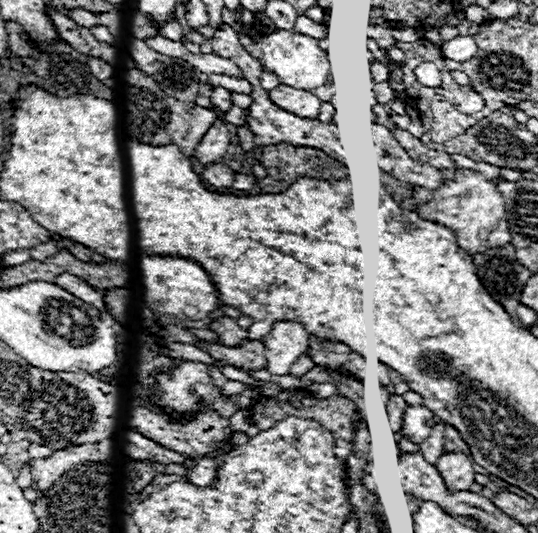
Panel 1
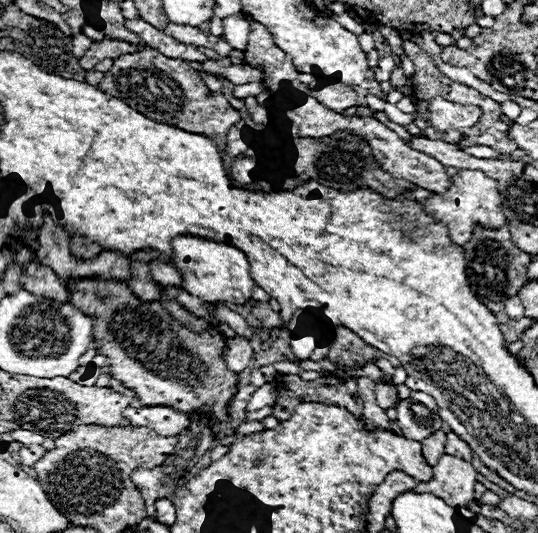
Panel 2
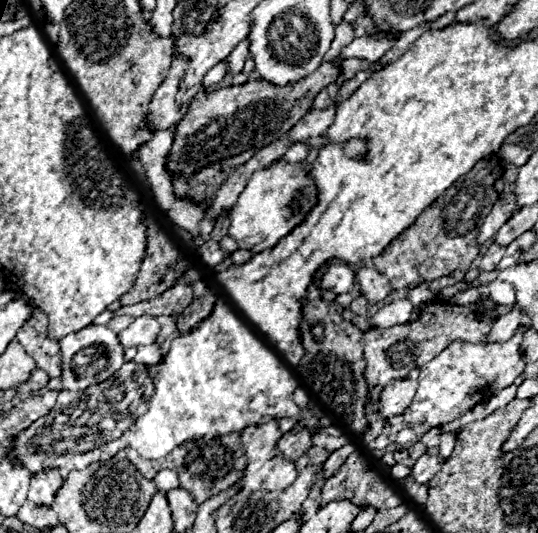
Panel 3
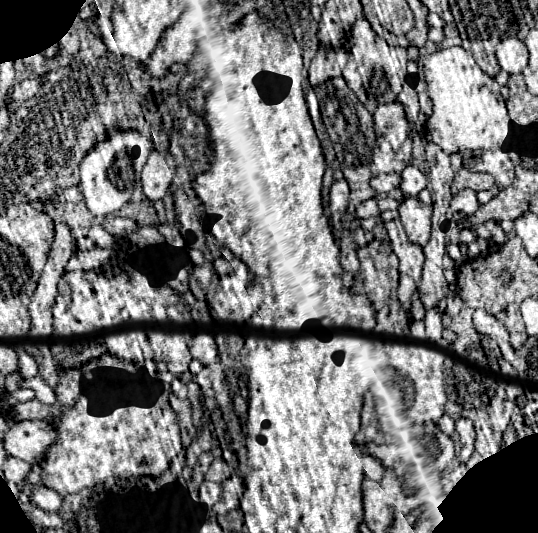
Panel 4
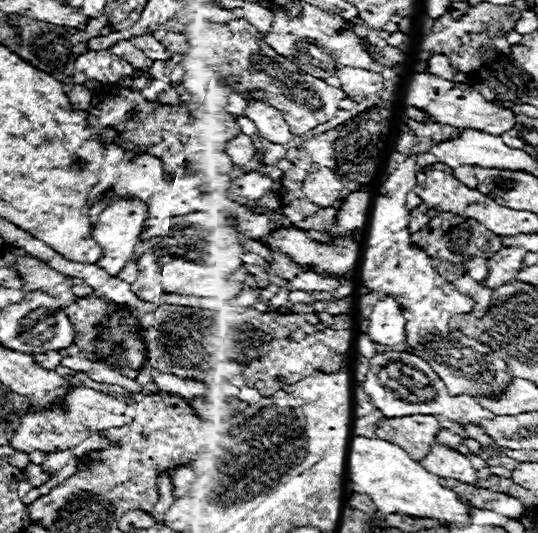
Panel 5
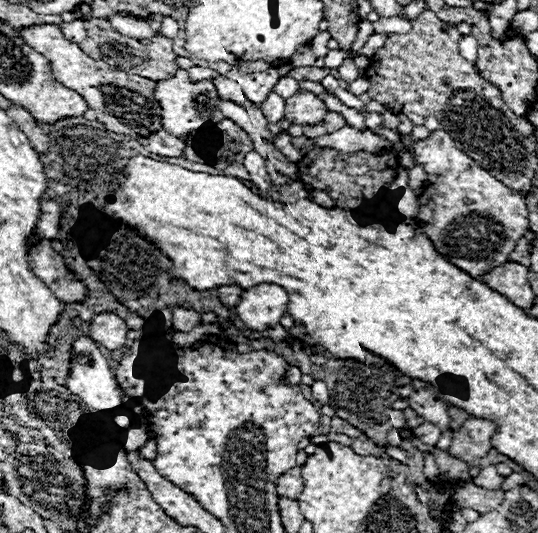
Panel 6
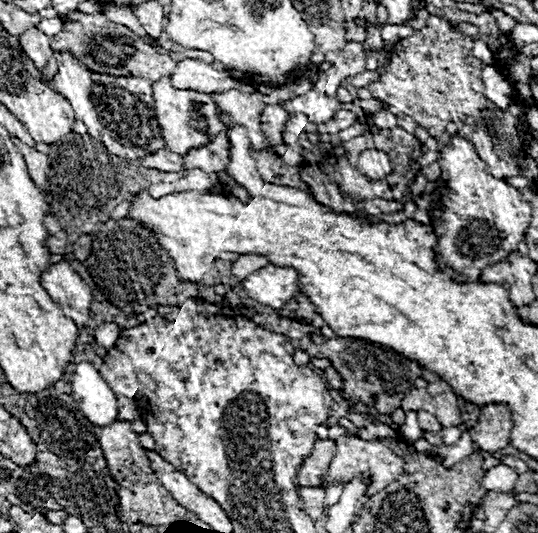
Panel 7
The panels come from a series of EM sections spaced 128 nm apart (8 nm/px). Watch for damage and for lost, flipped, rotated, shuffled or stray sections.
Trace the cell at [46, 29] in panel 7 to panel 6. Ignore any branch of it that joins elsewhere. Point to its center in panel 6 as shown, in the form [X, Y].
[75, 32]

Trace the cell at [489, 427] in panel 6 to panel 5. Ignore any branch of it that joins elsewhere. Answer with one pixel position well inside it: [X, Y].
[445, 463]

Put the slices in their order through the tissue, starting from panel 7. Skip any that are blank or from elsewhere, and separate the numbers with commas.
7, 6, 4, 1, 2, 3, 5

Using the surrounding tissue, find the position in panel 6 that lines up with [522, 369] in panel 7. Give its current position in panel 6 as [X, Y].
[511, 371]

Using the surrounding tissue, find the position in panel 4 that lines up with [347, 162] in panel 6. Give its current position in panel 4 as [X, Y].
[388, 290]

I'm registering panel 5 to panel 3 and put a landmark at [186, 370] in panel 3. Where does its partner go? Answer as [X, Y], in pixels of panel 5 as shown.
[389, 301]

